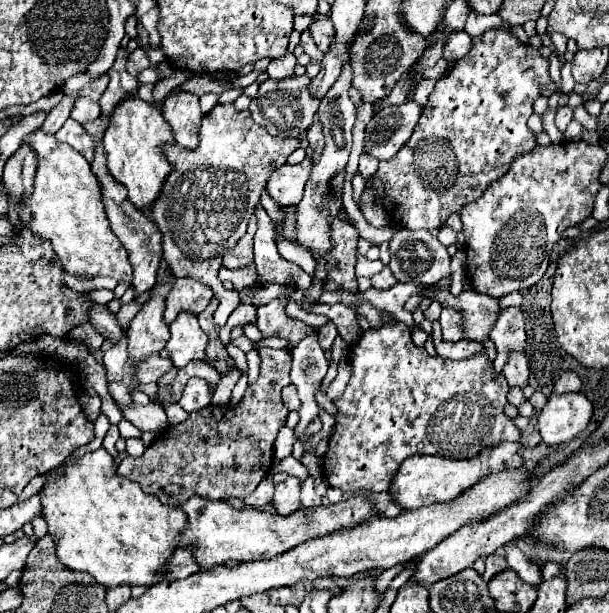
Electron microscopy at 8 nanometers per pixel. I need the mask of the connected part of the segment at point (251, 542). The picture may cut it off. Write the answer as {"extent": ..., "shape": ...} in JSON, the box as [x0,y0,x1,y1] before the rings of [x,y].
{"extent":[179,496,375,568],"shape":[[[191,496],[181,506],[187,514],[187,526],[181,532],[179,548],[193,548],[193,558],[201,568],[215,568],[217,564],[227,562],[249,562],[249,560],[267,560],[289,548],[303,544],[305,540],[313,540],[317,536],[327,536],[337,528],[345,528],[345,524],[357,524],[357,520],[367,520],[375,516],[367,496],[349,496],[347,500],[331,506],[321,506],[311,512],[297,510],[289,516],[277,516],[259,508],[243,508],[237,510],[227,502],[211,502],[203,496]]]}

